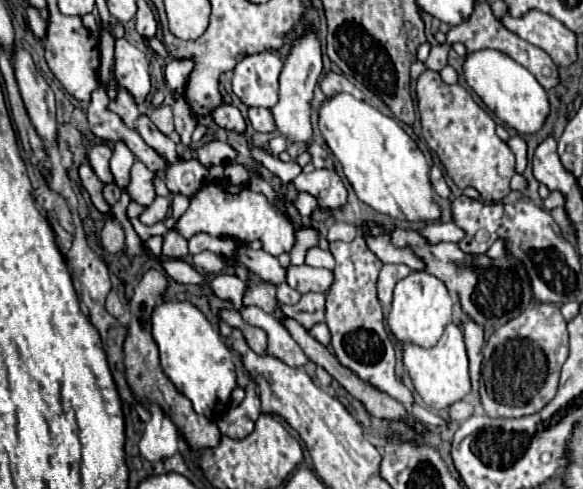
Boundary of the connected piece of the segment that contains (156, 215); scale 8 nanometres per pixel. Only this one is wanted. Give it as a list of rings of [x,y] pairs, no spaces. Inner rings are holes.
[[[157,196],[155,202],[143,210],[143,214],[139,216],[139,220],[141,220],[143,224],[149,224],[149,226],[151,226],[151,224],[157,224],[157,222],[161,222],[161,220],[167,218],[169,206],[171,206],[171,200],[169,200],[169,198]]]

